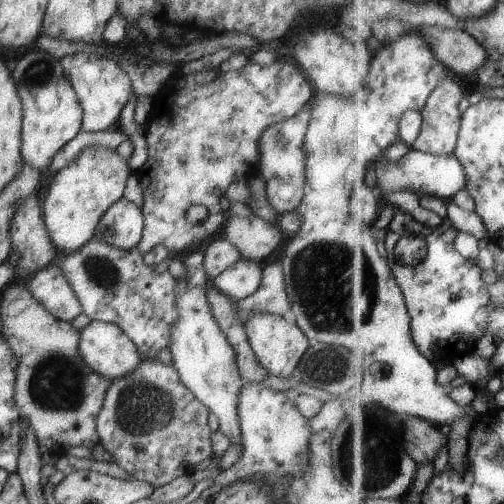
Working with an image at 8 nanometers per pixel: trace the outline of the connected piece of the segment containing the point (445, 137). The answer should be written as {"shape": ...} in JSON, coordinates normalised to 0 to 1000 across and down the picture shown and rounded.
{"shape":[[[885,157],[853,192],[849,210],[839,218],[839,260],[833,274],[815,290],[817,294],[867,306],[869,310],[897,310],[907,302],[915,258],[919,252],[917,214],[913,202],[927,194],[925,177],[905,159]]]}

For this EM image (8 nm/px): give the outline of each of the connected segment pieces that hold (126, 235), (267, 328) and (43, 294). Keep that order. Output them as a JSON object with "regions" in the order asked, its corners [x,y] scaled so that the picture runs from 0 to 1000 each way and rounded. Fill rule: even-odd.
{"regions":[[[[246,389],[206,421],[187,470],[242,496],[274,488],[286,456],[282,415]]],[[[504,623],[496,635],[484,641],[494,681],[512,714],[534,746],[571,746],[587,740],[589,726],[613,687],[613,671],[591,651],[591,645],[575,643],[567,631],[548,623]]],[[[111,516],[75,536],[52,560],[52,575],[60,575],[67,595],[75,595],[107,631],[123,639],[139,639],[165,619],[163,605],[139,571],[135,556],[127,552],[123,536],[115,532]]]]}

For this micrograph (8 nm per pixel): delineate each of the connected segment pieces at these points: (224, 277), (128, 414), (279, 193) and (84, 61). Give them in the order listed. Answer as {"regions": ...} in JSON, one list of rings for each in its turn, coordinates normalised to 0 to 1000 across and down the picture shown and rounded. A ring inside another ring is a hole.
{"regions":[[[[488,512],[472,514],[448,530],[419,565],[468,599],[504,583],[520,563],[520,524]]],[[[284,708],[278,726],[266,738],[246,742],[246,750],[222,756],[210,776],[202,813],[194,819],[190,845],[196,879],[222,905],[222,913],[238,921],[238,929],[250,933],[256,944],[266,944],[266,950],[290,954],[306,968],[313,968],[341,956],[345,948],[373,937],[383,938],[389,921],[409,909],[417,911],[423,903],[423,881],[421,853],[413,837],[417,812],[365,766],[355,738],[341,720],[323,720],[312,708],[296,712]]],[[[607,206],[607,218],[599,216],[587,230],[532,250],[516,266],[516,278],[512,278],[516,317],[512,317],[510,337],[528,359],[532,401],[540,405],[540,413],[552,427],[589,421],[605,387],[607,302],[603,302],[603,276],[615,232],[615,210]]],[[[155,105],[129,111],[119,119],[127,147],[155,190],[165,218],[163,254],[167,260],[202,262],[218,258],[234,236],[238,222],[262,190],[262,163],[250,141],[230,127],[226,117],[192,107]]]]}

